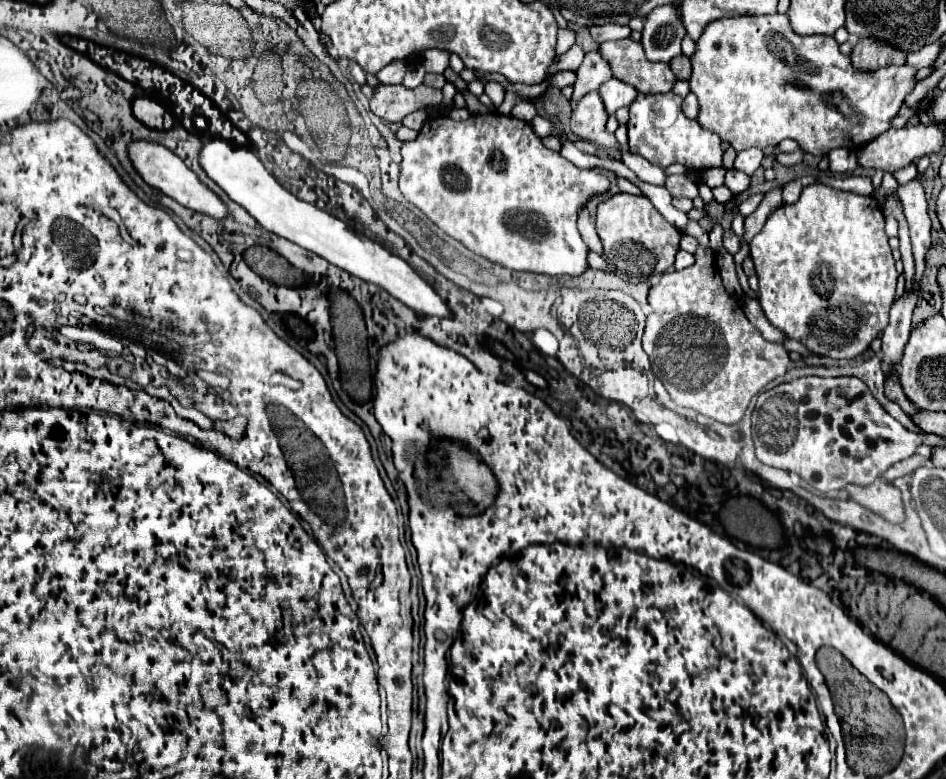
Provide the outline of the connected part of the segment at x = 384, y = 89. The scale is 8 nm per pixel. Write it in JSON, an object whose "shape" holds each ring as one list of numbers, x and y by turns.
{"shape":[[381,85,375,89,375,95,371,99,371,111,389,123,401,123,405,115,417,109,439,105,441,97,443,95,439,89,425,85,419,85,415,89,405,89,403,85]]}

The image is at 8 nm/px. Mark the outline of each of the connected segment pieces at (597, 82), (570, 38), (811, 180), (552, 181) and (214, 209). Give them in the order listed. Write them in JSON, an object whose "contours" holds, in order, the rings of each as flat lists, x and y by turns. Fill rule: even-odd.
{"contours":[[[593,49,585,53,585,59,577,71,577,81,575,81,575,93,573,93,573,103,579,101,583,95,589,91,597,91,605,81,613,77,611,67,599,53,599,49]],[[559,29,559,39,557,39,557,57,563,55,571,45,575,43,575,31,571,29]],[[812,176,801,177,789,182,783,187,783,191,786,191,786,204,797,202,802,189,813,184,816,184,816,179]],[[473,113,467,121,437,117,423,125,415,141,403,143,401,155,399,189,403,197,469,251,511,271,577,277,589,269,589,249,579,235,577,219,591,197,609,191,609,179,593,169,579,169,557,151,547,149,529,123,499,113]],[[139,139,139,141,131,141,127,151,129,151,129,159,131,159,135,171,141,175,141,179,147,185,163,191,167,197,175,199,177,203,181,203,181,205,185,205,185,207,189,207,193,211,207,213,207,215,211,215,215,219,223,219,227,215,227,207,223,205,223,201,219,197,215,197,215,193,211,189,207,189,199,181,199,177,171,149,167,149,165,145]]]}

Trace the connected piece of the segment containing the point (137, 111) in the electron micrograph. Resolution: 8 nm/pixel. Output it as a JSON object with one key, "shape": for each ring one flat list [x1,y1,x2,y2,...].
{"shape":[[135,97,135,101,131,101,131,111,133,111,135,119,139,119,143,125,147,125,151,129,167,131,175,123,173,115,167,113,167,109,163,109,163,105,157,101,151,101,149,97]]}

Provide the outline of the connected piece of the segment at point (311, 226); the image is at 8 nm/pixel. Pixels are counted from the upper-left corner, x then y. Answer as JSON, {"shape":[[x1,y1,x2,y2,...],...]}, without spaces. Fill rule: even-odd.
{"shape":[[209,137,203,141,203,147,199,151,199,165,211,177,231,201,241,205,251,217,263,225,263,229,285,237,299,247,317,253,319,257,327,259,329,263,337,265,339,269,347,271,353,277,359,277,367,283,375,283,383,287,389,295,411,307,419,315,431,315,431,317,453,317,449,307,441,301,441,297,433,291,433,287,423,281,401,257,391,255,385,247,381,247,377,241,359,235,351,231,351,227,337,219,335,215,301,201,293,193,289,193,261,163,257,153,249,147,231,145,227,139]]}

